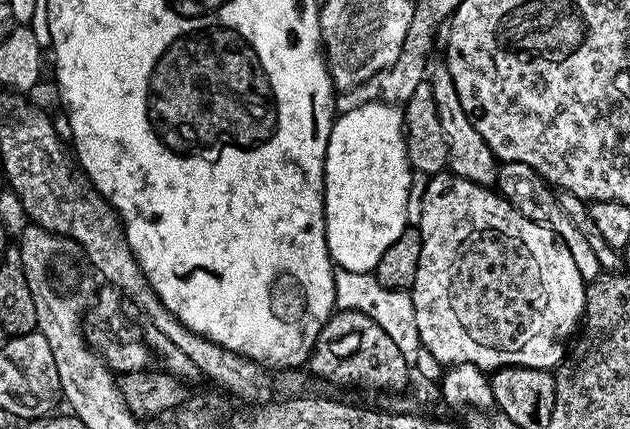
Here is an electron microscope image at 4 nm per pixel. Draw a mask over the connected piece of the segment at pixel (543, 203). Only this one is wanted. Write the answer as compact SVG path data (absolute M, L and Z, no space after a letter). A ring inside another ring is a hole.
M522 162L501 163L496 170L495 187L499 195L515 206L526 218L530 218L536 224L543 224L564 243L566 250L570 250L570 258L574 258L574 266L578 266L578 274L582 274L586 282L596 280L602 275L598 257L590 247L590 242L586 242L586 234L582 234L582 230L578 230L578 226L562 210L562 206L558 206L556 192L548 181L543 180L530 166Z

